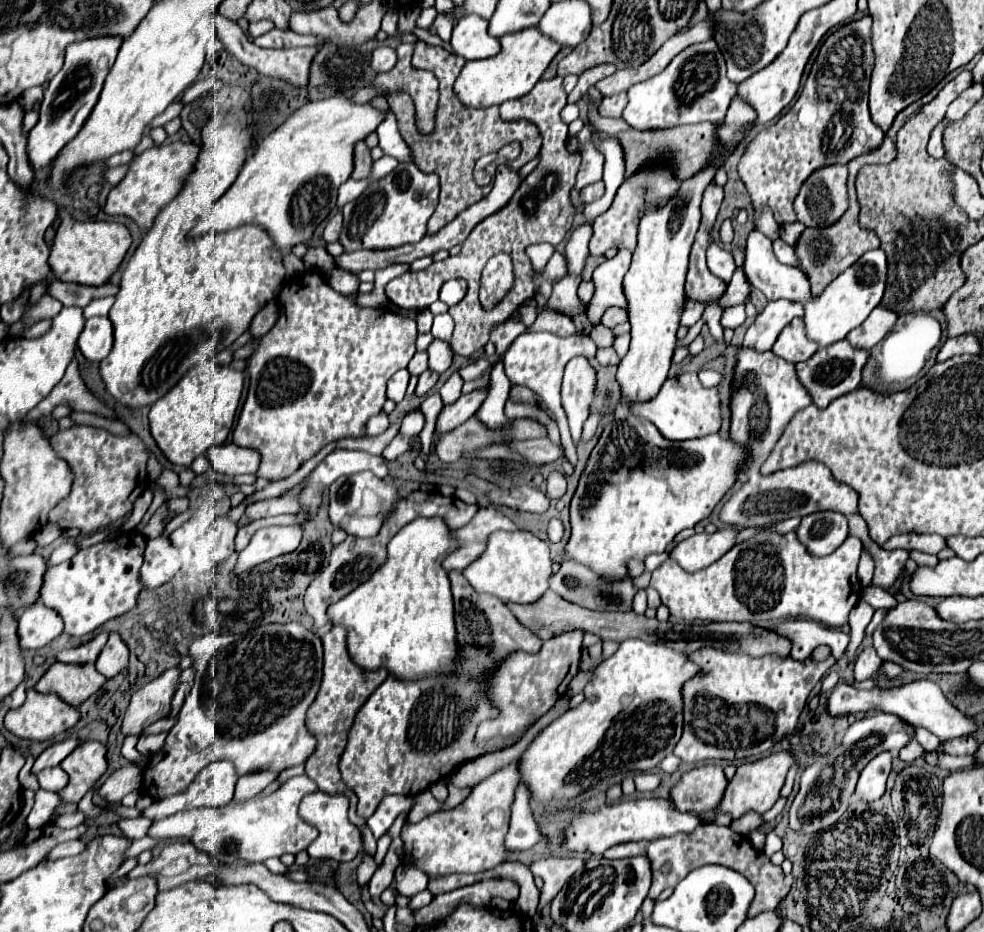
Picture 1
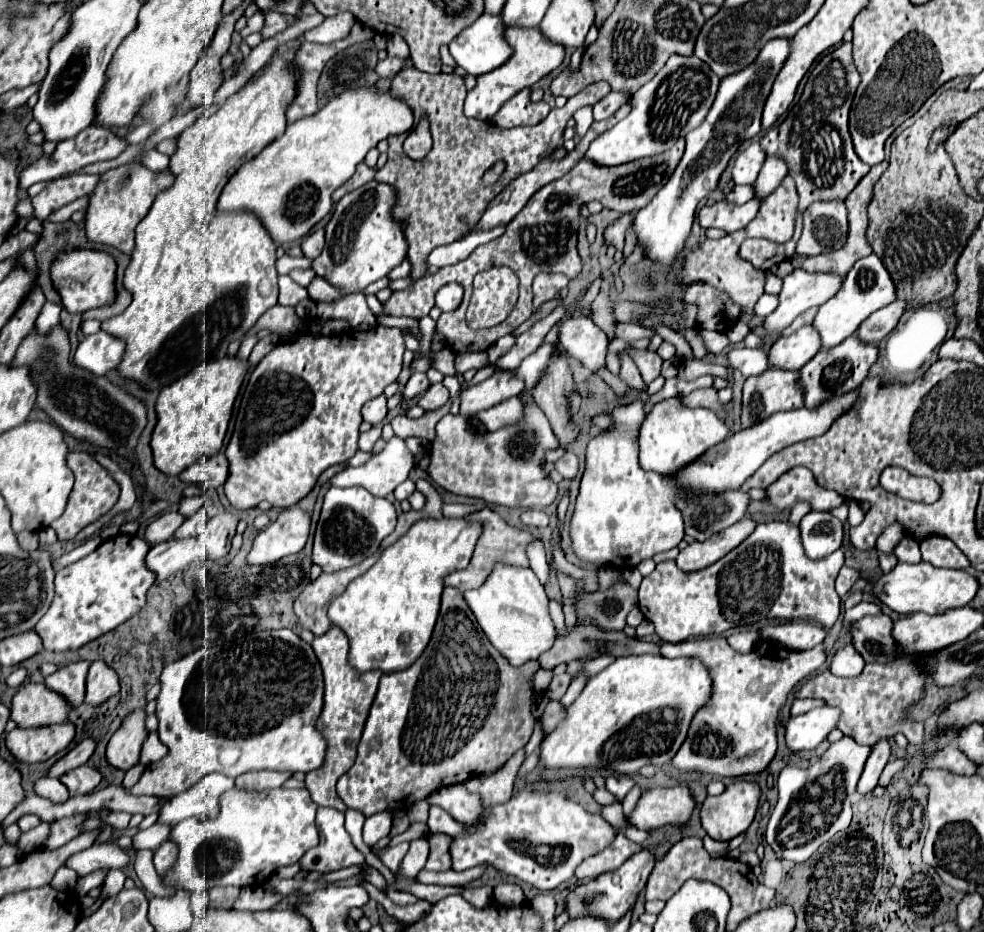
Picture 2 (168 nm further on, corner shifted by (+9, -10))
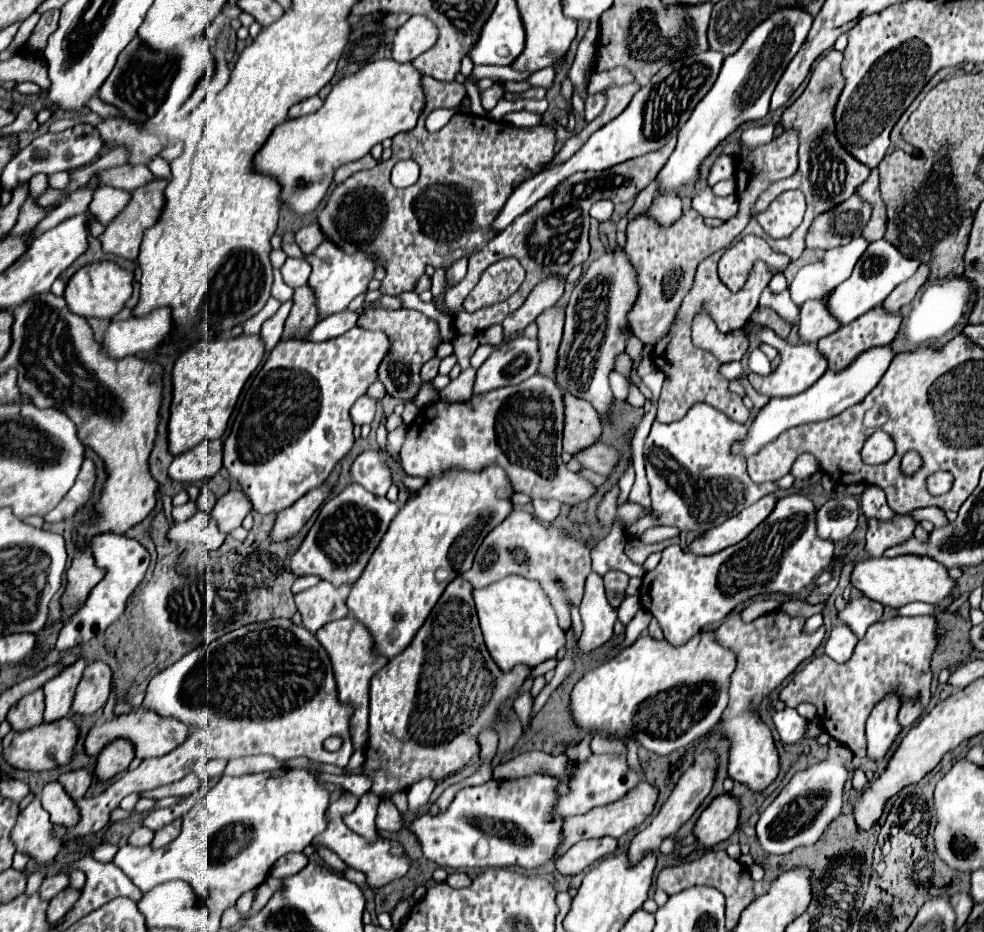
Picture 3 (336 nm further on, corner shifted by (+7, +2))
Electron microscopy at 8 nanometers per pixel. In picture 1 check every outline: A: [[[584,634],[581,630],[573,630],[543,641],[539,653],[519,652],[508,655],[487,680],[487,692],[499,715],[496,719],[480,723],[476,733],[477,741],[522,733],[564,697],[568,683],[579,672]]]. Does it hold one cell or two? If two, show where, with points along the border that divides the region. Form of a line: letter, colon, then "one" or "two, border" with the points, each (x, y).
A: one

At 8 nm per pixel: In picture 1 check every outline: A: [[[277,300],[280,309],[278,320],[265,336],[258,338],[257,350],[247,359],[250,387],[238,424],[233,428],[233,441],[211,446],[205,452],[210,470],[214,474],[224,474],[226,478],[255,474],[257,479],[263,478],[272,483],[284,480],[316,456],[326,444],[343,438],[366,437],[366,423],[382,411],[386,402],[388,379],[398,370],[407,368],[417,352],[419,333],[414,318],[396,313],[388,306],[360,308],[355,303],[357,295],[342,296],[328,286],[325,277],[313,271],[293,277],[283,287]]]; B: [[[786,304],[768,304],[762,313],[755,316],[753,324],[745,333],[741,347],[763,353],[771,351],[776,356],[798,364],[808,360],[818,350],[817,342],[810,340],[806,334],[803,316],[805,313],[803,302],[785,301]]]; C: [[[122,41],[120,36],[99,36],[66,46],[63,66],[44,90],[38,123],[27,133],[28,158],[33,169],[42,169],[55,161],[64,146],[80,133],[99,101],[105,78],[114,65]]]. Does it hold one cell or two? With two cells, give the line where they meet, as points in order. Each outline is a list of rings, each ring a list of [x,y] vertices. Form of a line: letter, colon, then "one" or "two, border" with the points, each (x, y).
A: two, border (232, 442), (242, 447), (254, 449), (259, 454), (255, 473)
B: two, border (802, 318), (794, 317), (779, 332), (771, 351)
C: one

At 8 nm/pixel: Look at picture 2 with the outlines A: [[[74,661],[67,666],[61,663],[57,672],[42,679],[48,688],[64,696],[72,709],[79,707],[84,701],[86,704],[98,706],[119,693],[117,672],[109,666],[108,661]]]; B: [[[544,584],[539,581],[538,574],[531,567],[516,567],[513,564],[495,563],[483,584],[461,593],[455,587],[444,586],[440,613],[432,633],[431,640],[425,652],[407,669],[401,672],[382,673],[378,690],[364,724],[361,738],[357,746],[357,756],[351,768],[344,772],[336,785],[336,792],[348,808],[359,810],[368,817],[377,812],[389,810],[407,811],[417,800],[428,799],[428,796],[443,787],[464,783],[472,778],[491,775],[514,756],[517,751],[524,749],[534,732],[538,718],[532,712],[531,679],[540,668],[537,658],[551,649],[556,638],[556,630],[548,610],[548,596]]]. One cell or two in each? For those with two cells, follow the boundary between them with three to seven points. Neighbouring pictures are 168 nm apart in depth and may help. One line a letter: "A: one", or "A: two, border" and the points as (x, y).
A: two, border (92, 661), (85, 678), (84, 700)
B: two, border (462, 593), (464, 601), (488, 640), (510, 663), (518, 666), (529, 659), (536, 659)

